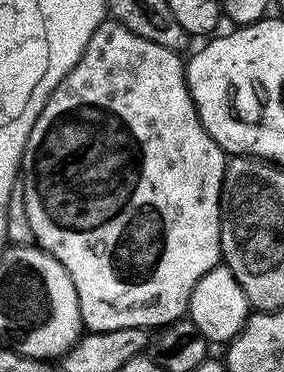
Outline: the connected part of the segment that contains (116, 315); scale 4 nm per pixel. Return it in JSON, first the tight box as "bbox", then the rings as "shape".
{"bbox":[21,20,228,332],"shape":[[[104,20],[97,28],[97,32],[93,32],[93,36],[89,40],[89,44],[85,48],[81,60],[77,60],[76,66],[57,84],[57,88],[51,91],[45,108],[41,108],[41,112],[29,132],[29,140],[23,149],[23,164],[21,167],[21,177],[24,182],[25,211],[29,218],[29,228],[32,229],[31,236],[34,245],[44,250],[49,256],[53,256],[69,272],[69,276],[73,280],[73,288],[77,288],[77,300],[81,304],[83,325],[88,331],[109,332],[117,328],[137,328],[138,326],[144,328],[152,328],[151,326],[167,328],[172,324],[178,323],[175,321],[177,321],[182,314],[184,317],[184,315],[188,313],[191,293],[197,284],[197,280],[201,280],[201,276],[205,276],[205,272],[209,272],[214,266],[220,265],[221,262],[221,255],[223,253],[223,249],[221,248],[221,228],[223,227],[223,210],[221,209],[221,203],[225,198],[225,179],[227,178],[228,161],[228,155],[216,144],[213,136],[209,136],[209,132],[201,124],[199,113],[195,107],[195,101],[187,87],[184,59],[180,57],[176,51],[163,48],[161,45],[155,44],[152,40],[147,40],[145,37],[137,35],[137,33],[130,31],[129,28],[123,26],[120,22]]]}

